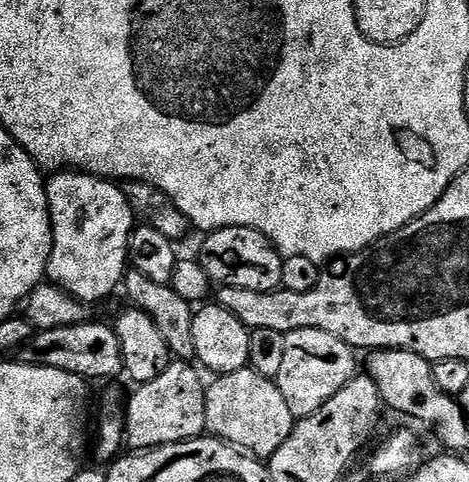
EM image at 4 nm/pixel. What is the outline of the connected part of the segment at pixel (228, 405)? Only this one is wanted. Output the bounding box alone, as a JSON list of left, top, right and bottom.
[204,366,296,461]

